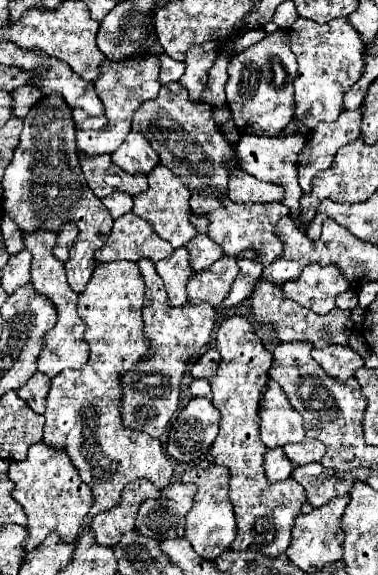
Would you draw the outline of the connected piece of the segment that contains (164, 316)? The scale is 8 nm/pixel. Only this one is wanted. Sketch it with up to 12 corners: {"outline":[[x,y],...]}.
{"outline":[[152,261],[152,341],[122,379],[124,425],[160,437],[216,323],[210,303],[168,305]]}

